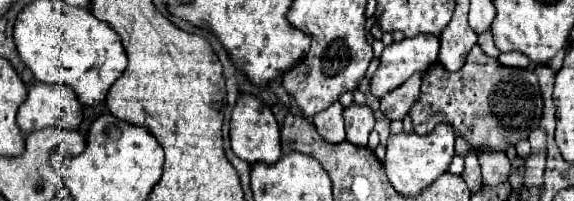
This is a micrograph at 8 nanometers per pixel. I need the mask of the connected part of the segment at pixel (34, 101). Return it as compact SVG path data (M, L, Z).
M36 82L28 88L28 98L20 106L16 120L24 134L48 126L56 126L60 130L78 130L82 124L82 106L72 88Z

